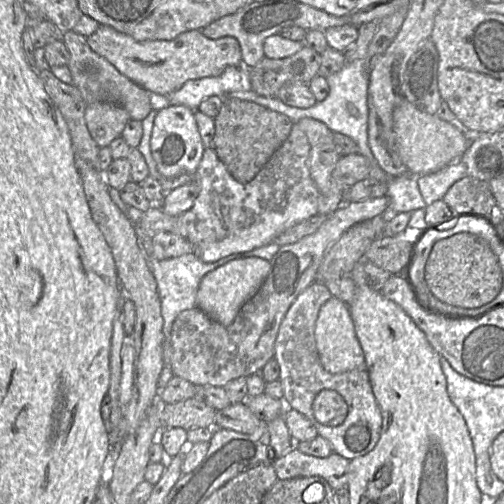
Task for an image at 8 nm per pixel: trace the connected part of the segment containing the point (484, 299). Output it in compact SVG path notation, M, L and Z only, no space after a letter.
M468 232L456 233L450 237L438 239L432 246L424 263L424 290L432 297L431 301L422 301L429 309L457 310L459 316L477 314L485 310L500 293L503 284L503 273L499 262L489 243Z

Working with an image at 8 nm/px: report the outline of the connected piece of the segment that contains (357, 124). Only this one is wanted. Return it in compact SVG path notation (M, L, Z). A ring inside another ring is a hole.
M346 62L344 67L328 77L329 94L321 102L317 102L310 108L297 108L286 105L276 97L261 96L253 90L236 91L229 94L242 100L248 100L273 111L280 112L288 116L294 122L303 118L313 118L323 122L333 133L347 135L358 145L358 153L366 157L369 161L370 170L372 162L377 162L368 144L368 73L361 63Z

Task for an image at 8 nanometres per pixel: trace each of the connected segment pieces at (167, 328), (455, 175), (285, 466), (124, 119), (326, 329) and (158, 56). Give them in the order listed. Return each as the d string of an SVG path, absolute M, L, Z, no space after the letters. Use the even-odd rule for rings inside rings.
M137 224L133 225L135 233L137 235L139 248L145 259L148 261L149 268L152 271L152 274L157 283L158 294L161 302L161 314L163 318L163 327L162 327L162 331L164 334L163 361L164 365L166 366L170 366L172 358L171 329L173 322L180 312L196 306L197 291L202 278L210 271L226 264L231 260L245 257L259 257L264 260L270 261L271 258L280 248L280 245L276 243L270 243L266 246L255 248L247 252L230 254L215 262L204 262L193 253L159 260L152 256L153 251L152 237L154 234L144 231Z
M460 160L443 169L417 177L419 191L427 205L443 198L447 190L458 180L467 176L466 166Z
M293 446L284 456L273 461L279 480L299 477L320 477L335 491L347 488L348 459L331 453L326 458L306 455Z
M107 102L87 104L84 118L89 134L99 148L108 147L115 138L120 137L124 127L131 119L124 107Z
M331 297L320 308L315 323L315 341L323 368L332 374L354 369L365 369L363 350L355 333L348 304Z
M100 24L98 29L87 37L87 43L95 53L109 61L128 79L148 92L160 95L171 94L189 80L217 76L229 66L242 65L240 45L235 38L224 36L218 39L209 39L202 34L201 30L183 32L172 40L138 41L108 25Z

